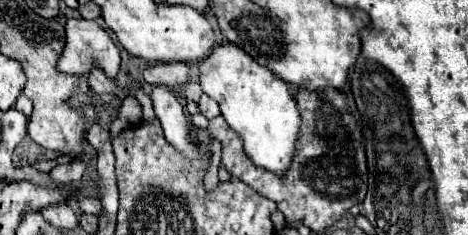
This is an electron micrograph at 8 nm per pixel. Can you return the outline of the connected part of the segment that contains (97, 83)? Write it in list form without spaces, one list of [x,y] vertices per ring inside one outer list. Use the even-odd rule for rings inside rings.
[[[92,69],[92,73],[90,73],[90,87],[98,95],[110,95],[110,93],[114,95],[116,89],[118,89],[116,83],[110,77],[106,77],[102,69]]]

